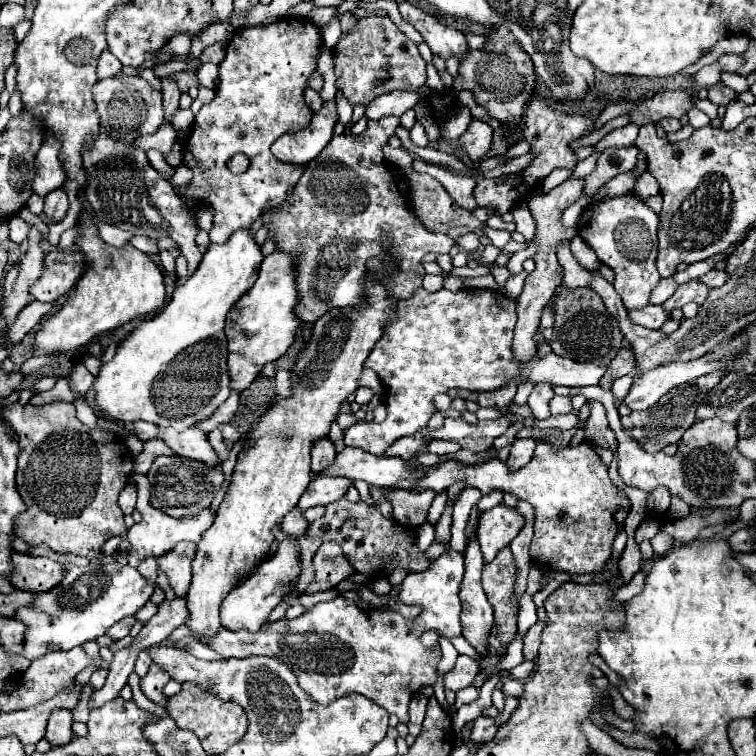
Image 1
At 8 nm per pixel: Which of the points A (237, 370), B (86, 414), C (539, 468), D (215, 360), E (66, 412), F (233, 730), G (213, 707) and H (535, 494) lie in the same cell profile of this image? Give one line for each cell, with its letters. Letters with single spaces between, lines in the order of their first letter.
A
B
C H
D
E
F G

